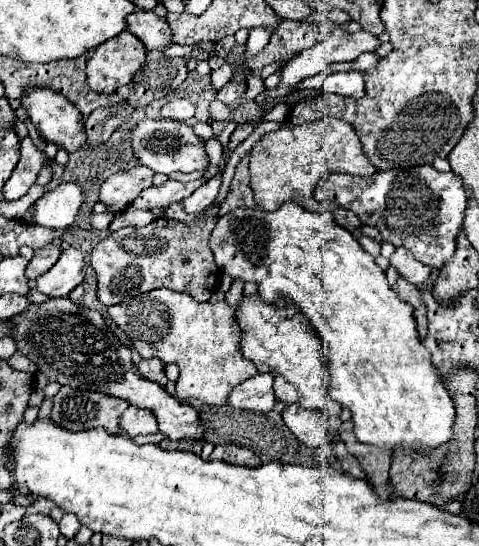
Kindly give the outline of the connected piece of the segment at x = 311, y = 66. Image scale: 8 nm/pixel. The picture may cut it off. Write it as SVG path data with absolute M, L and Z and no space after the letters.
M331 32L331 34L325 36L325 40L321 40L319 44L315 44L315 46L309 48L307 52L301 52L299 56L295 56L295 60L291 60L287 66L283 66L283 70L281 70L281 82L279 82L277 88L267 90L267 100L273 100L273 102L275 102L275 100L291 94L291 88L293 88L299 80L303 80L303 78L307 78L307 76L319 74L321 70L325 70L325 68L327 68L329 64L333 64L333 62L355 60L359 54L363 54L363 52L367 52L367 50L375 50L377 46L379 46L379 40L377 40L373 34L369 34L369 32L355 32L355 34L349 34L349 32Z

